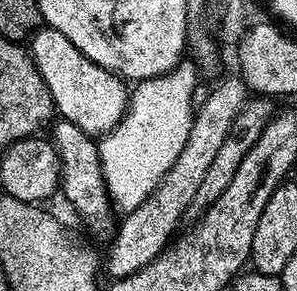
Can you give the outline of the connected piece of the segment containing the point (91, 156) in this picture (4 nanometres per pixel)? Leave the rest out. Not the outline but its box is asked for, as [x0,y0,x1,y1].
[51,118,115,233]

